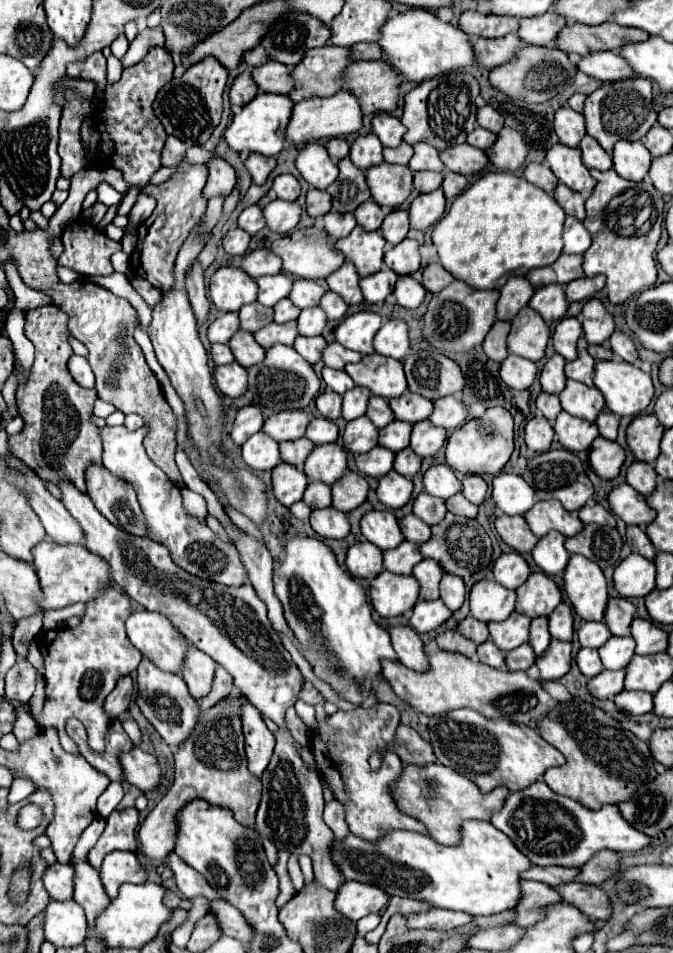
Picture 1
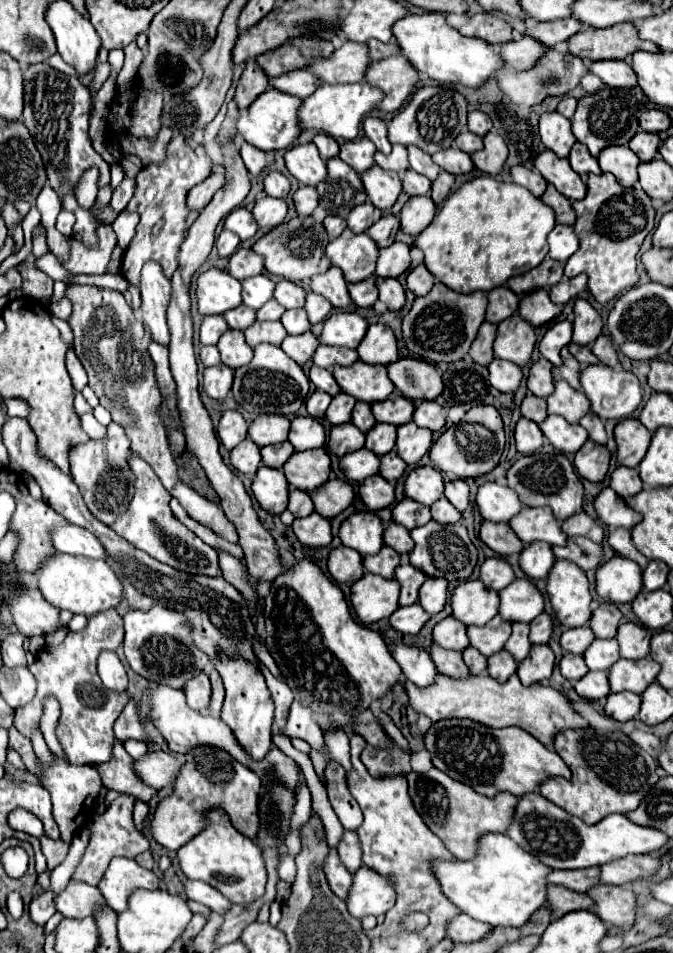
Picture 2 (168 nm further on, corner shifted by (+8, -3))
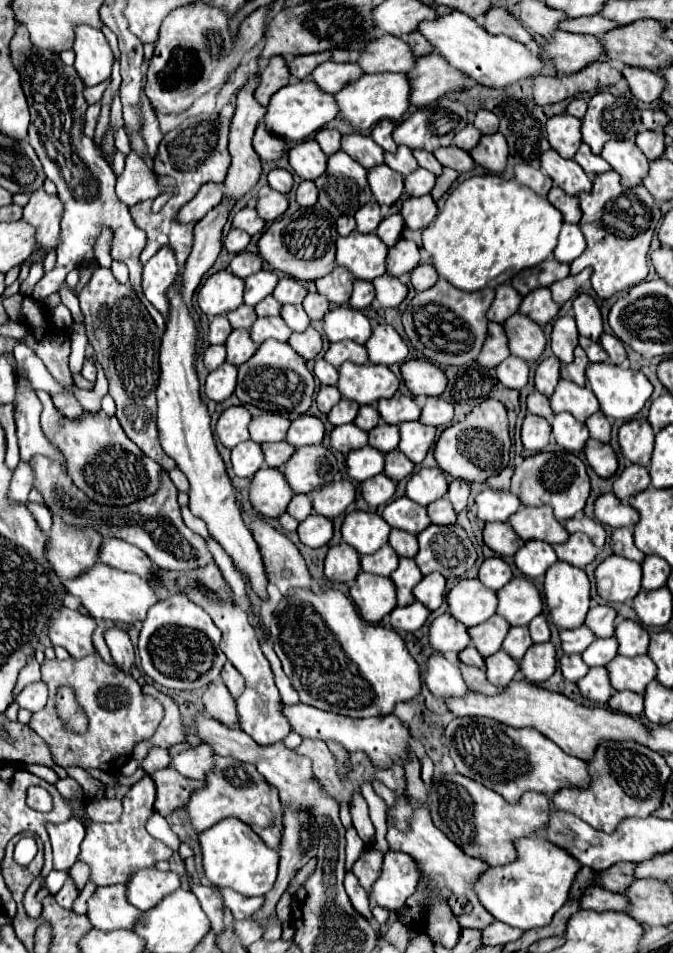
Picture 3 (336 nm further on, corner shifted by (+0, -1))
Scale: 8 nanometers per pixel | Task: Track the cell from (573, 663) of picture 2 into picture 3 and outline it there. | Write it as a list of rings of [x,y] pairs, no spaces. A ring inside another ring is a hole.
[[[565,654],[561,658],[561,672],[563,672],[565,680],[577,682],[589,672],[589,666],[583,662],[581,654]]]

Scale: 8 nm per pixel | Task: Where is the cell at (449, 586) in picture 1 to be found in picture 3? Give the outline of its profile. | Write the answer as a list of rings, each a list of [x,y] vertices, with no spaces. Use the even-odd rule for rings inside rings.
[[[441,574],[423,576],[423,580],[413,588],[413,596],[429,610],[437,610],[445,598],[445,578]]]

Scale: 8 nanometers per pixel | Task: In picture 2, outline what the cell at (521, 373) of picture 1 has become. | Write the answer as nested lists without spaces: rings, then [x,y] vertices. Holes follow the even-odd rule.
[[[495,358],[489,364],[489,374],[491,374],[489,378],[491,386],[497,388],[499,392],[515,392],[523,378],[523,372],[517,364],[509,360],[501,360],[501,358]]]

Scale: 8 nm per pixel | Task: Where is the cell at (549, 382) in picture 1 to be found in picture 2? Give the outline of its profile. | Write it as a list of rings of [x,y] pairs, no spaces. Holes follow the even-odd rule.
[[[539,358],[531,370],[529,370],[529,378],[527,378],[527,386],[533,394],[547,398],[553,392],[553,376],[551,376],[551,368],[553,364],[547,358]]]

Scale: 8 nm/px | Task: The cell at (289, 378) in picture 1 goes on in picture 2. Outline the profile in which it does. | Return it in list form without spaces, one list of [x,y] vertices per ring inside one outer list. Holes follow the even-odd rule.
[[[261,344],[255,348],[255,356],[249,364],[235,370],[233,396],[237,404],[253,414],[281,414],[289,416],[299,410],[307,400],[309,378],[303,374],[301,366],[295,364],[279,346]]]

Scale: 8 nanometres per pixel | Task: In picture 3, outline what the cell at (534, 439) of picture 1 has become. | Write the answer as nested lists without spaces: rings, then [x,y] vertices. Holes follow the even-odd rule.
[[[533,414],[525,416],[521,426],[521,442],[525,450],[541,452],[549,444],[549,436],[551,436],[551,426],[545,418]]]

